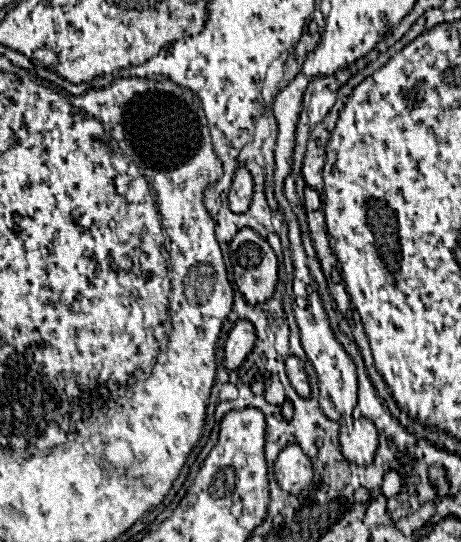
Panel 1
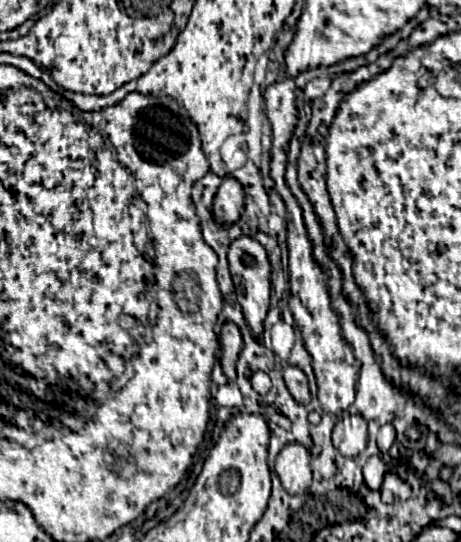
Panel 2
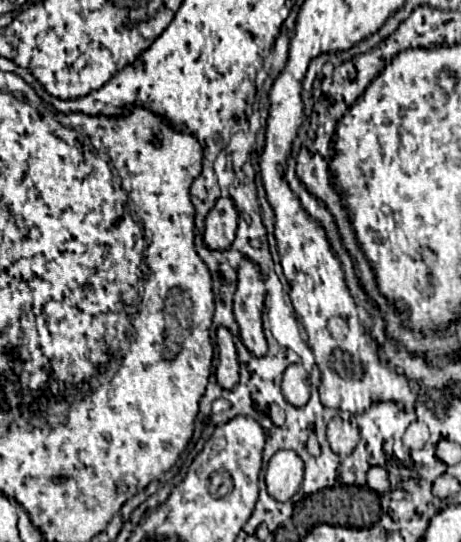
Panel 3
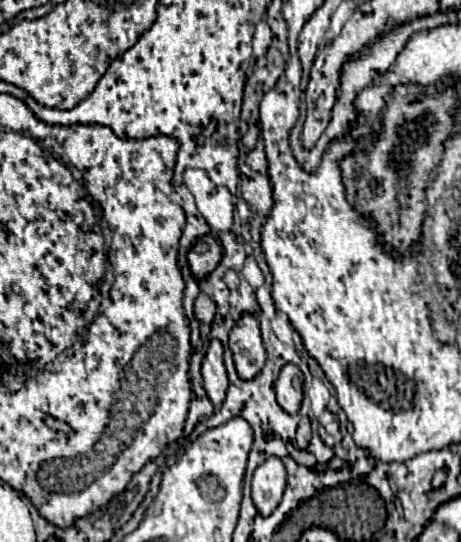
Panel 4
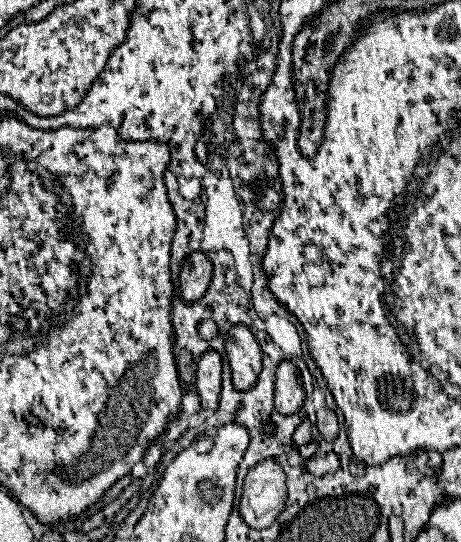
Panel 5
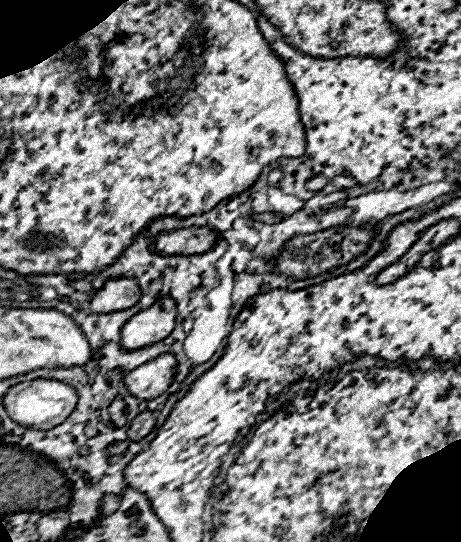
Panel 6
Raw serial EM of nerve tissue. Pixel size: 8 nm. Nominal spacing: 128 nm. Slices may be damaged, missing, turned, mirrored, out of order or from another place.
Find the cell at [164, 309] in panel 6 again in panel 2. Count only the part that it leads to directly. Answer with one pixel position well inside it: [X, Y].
[251, 265]

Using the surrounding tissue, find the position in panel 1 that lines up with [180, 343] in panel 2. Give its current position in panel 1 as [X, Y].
[177, 352]

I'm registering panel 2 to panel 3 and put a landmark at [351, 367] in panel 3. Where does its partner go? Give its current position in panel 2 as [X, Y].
[351, 365]

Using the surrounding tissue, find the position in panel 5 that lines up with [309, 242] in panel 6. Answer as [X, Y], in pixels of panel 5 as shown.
[242, 188]

